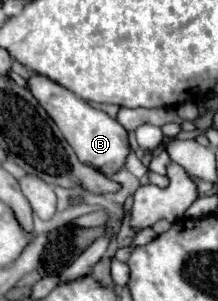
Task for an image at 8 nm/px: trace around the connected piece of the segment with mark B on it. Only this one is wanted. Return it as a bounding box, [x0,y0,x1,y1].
[28,73,130,175]

